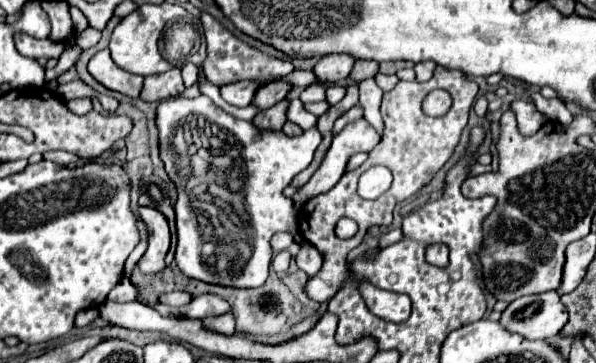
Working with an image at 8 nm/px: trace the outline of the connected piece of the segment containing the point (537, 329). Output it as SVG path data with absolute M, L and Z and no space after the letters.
M555 292L521 296L513 300L501 314L499 324L521 334L527 340L545 340L555 336L567 322L567 310Z

